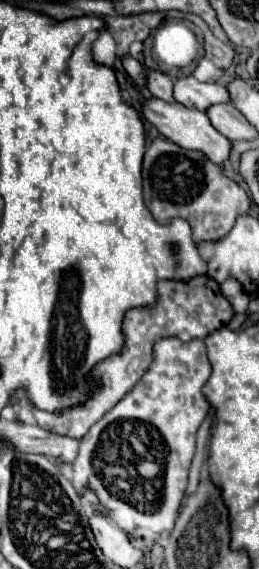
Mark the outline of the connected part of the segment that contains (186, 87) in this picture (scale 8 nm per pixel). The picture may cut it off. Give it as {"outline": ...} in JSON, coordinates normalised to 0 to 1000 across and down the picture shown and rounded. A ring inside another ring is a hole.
{"outline":[[[699,134],[668,144],[668,172],[722,190],[761,190],[792,197],[815,183],[884,179],[884,162],[869,158],[869,151],[768,144],[745,134]]]}

